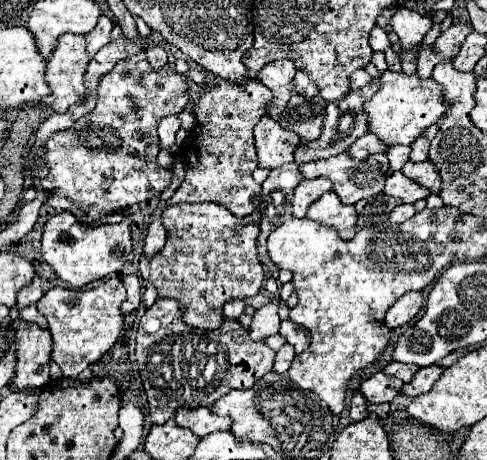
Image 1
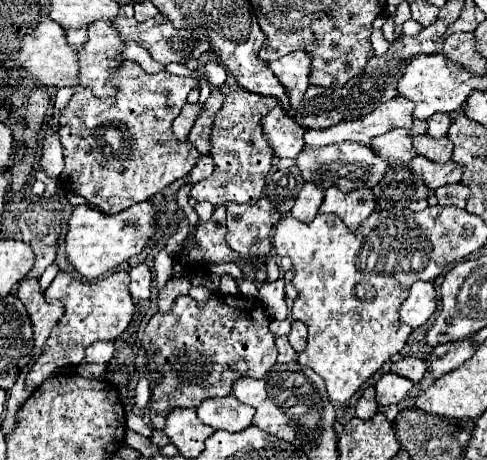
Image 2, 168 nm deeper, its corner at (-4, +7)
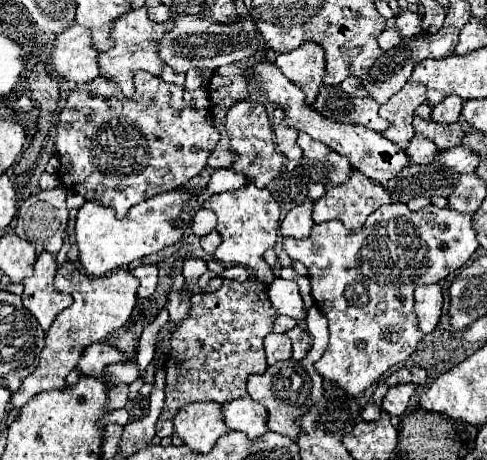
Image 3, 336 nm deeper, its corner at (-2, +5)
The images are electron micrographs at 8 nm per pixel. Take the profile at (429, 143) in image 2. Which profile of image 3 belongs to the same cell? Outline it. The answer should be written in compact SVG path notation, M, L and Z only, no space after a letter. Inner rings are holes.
M414 117L412 127L416 133L434 139L434 143L438 143L438 149L450 149L454 145L460 145L464 137L460 123L436 123L430 117L428 119Z

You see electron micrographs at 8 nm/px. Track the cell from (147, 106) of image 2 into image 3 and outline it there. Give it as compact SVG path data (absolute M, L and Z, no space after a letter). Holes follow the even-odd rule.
M148 73L134 75L136 93L132 99L126 99L122 107L80 107L80 89L76 87L68 99L66 107L60 113L58 135L54 141L54 153L60 157L62 165L58 177L64 187L80 193L86 201L98 201L102 205L112 205L116 217L124 219L128 209L160 193L174 191L198 175L216 143L220 141L220 131L214 127L214 117L208 109L194 109L184 103L184 87L164 83L160 77Z

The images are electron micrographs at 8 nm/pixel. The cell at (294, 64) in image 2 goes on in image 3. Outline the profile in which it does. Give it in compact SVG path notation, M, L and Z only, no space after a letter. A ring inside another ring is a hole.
M304 43L302 47L282 53L274 61L278 69L306 93L306 103L314 103L324 77L324 49L318 43Z

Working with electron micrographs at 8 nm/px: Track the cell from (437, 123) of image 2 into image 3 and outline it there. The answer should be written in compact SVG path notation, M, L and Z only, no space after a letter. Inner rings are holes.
M448 95L442 103L438 103L438 107L434 107L432 119L438 123L456 123L460 117L460 109L462 99L458 95Z

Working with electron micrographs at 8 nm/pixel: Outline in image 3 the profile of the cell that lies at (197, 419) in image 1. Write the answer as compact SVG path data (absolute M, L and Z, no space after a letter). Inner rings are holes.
M250 397L224 403L222 415L232 431L244 431L250 439L256 439L268 431L266 407Z

